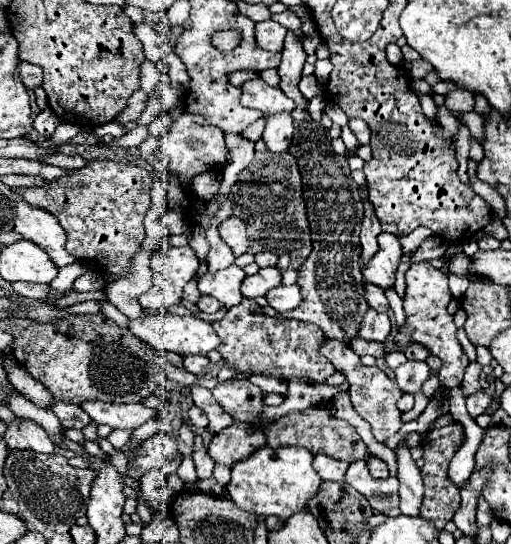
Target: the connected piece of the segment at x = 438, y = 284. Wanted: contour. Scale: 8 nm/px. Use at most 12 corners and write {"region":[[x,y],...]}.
{"region":[[426,261],[406,271],[406,325],[410,341],[442,359],[444,389],[460,385],[470,363],[446,311],[448,273]]}

